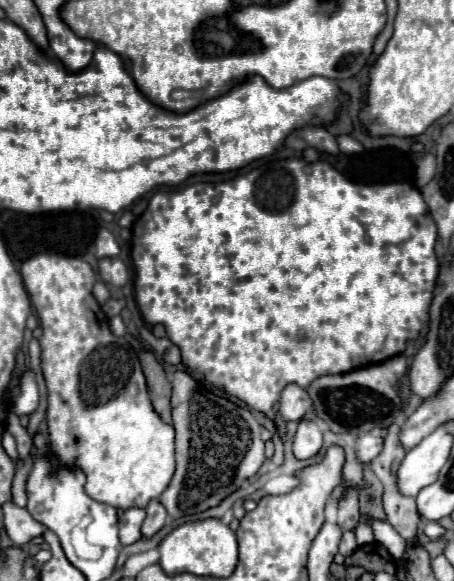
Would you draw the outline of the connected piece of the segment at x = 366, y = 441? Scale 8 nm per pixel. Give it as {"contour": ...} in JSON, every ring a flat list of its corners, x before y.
{"contour":[[364,434,364,436,360,436,360,440,356,444,356,456,358,456,358,460,362,464,368,464,382,452,382,446,384,446,384,438,382,436]]}

